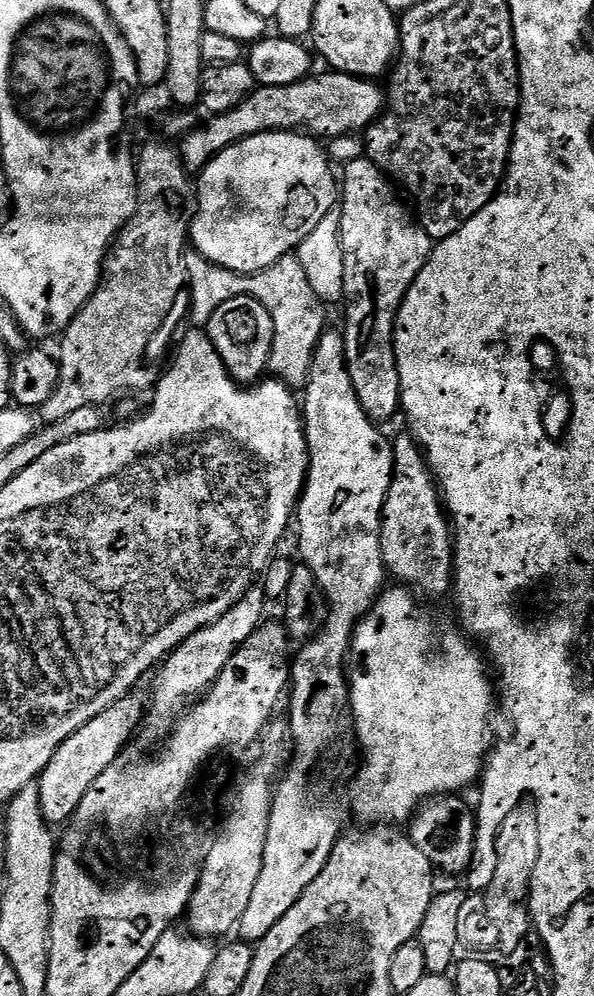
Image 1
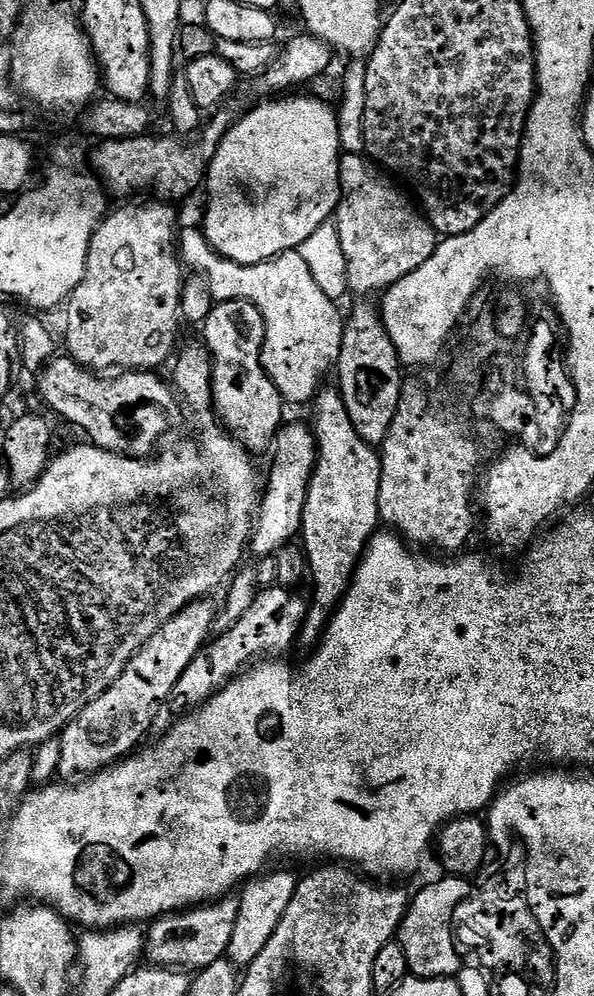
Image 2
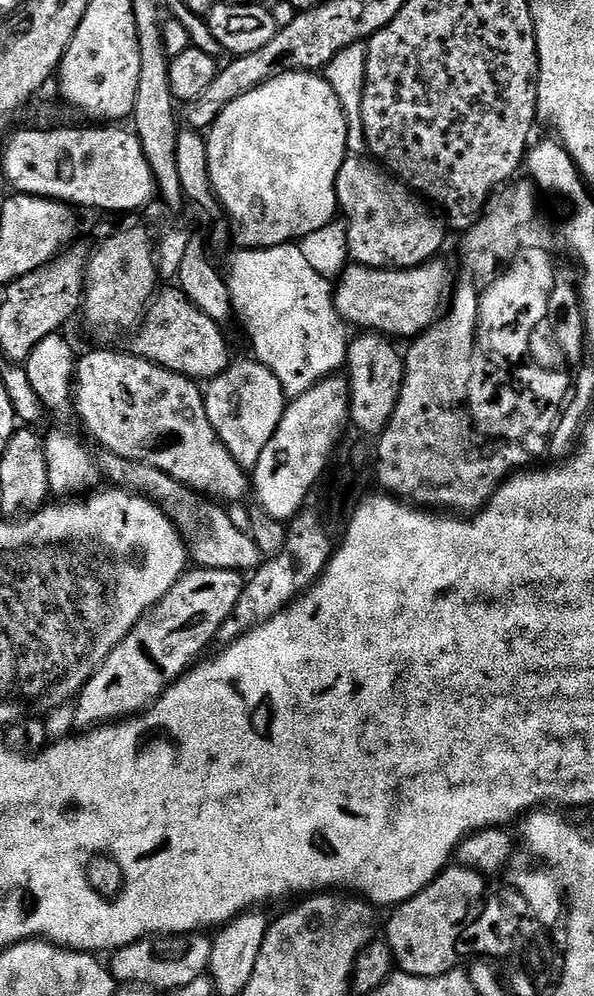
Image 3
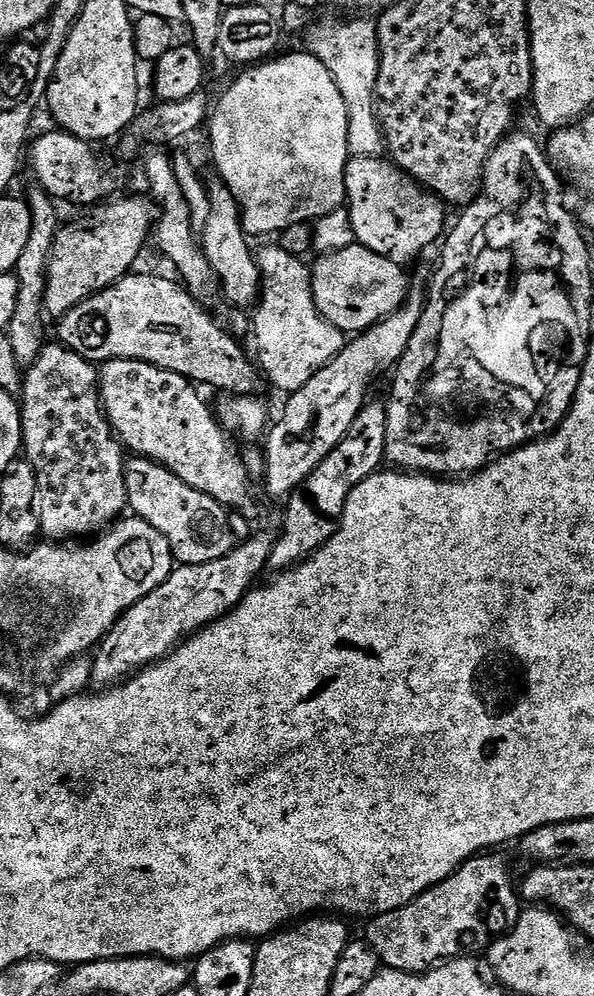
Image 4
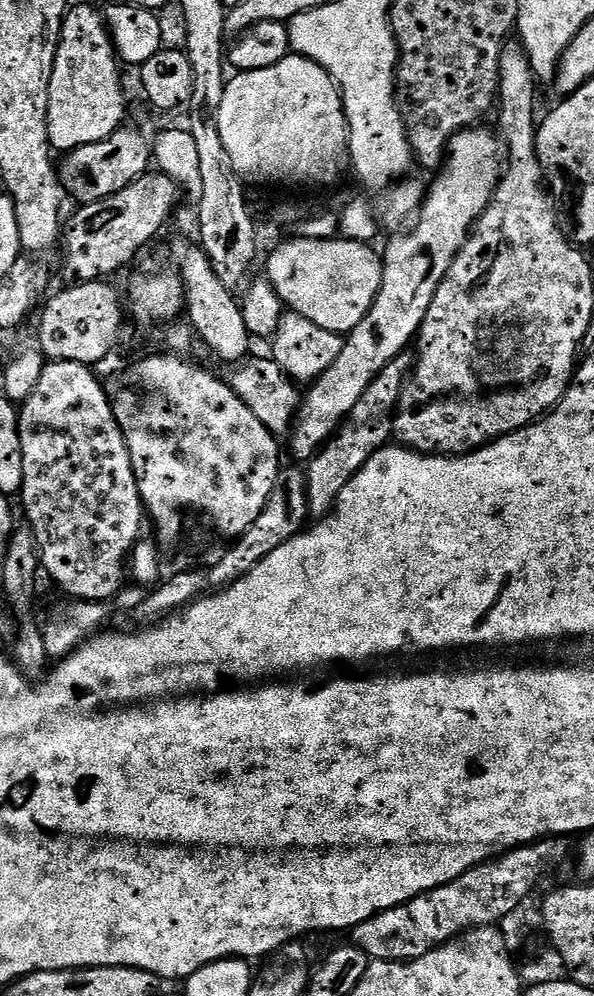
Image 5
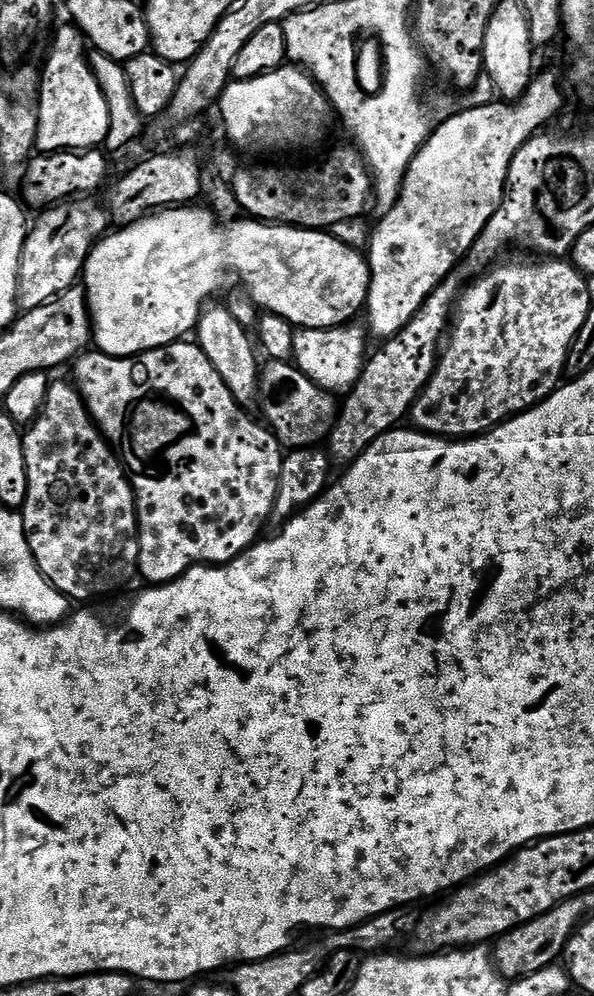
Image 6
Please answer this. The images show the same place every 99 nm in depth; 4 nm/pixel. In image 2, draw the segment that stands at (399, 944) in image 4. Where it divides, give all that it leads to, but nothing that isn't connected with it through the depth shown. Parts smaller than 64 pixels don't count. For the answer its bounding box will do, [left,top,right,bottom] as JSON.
[398,875,470,980]

